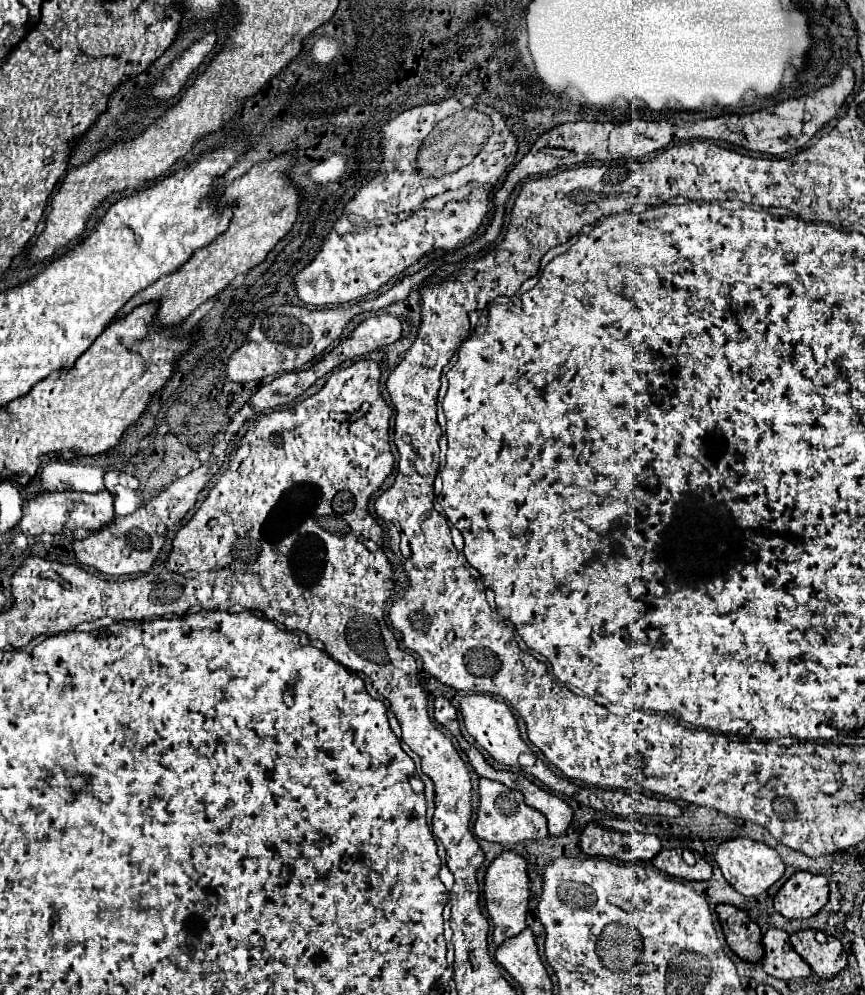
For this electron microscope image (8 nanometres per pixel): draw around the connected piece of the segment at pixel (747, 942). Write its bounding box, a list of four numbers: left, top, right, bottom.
[715,905,763,963]

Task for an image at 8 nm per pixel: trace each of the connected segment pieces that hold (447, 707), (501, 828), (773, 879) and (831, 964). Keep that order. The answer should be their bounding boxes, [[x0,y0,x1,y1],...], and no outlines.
[[433,697,457,729],[473,779,549,845],[715,839,785,897],[791,929,847,979]]

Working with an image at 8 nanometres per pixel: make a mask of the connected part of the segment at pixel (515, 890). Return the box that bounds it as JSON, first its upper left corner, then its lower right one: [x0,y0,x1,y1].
[485,851,529,945]

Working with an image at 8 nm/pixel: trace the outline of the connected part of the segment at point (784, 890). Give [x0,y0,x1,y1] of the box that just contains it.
[773,871,829,919]

